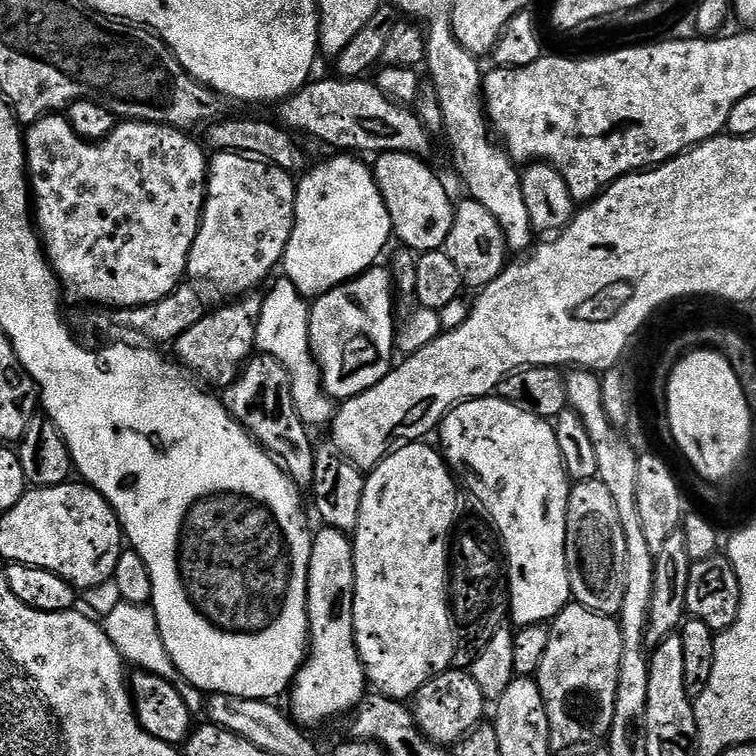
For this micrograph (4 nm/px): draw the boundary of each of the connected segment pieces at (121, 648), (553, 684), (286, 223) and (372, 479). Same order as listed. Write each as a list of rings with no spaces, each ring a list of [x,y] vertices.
[[[119,601],[117,605],[107,614],[105,620],[102,620],[104,633],[114,643],[115,649],[120,656],[135,669],[146,671],[150,674],[164,677],[164,679],[175,683],[175,686],[186,702],[190,711],[199,711],[206,704],[206,698],[199,688],[193,687],[187,680],[181,677],[180,672],[169,658],[165,643],[161,640],[160,627],[158,626],[157,616],[151,607],[145,605],[136,605]]]
[[[570,602],[550,622],[550,646],[542,658],[540,671],[534,679],[540,685],[546,718],[550,722],[550,742],[553,753],[567,748],[580,748],[591,740],[603,741],[614,722],[614,698],[618,698],[618,670],[622,666],[622,630],[614,616],[603,616],[586,606]]]
[[[216,152],[208,165],[208,191],[204,198],[204,213],[194,246],[188,255],[187,275],[193,281],[216,284],[230,298],[255,293],[259,284],[281,267],[290,234],[296,229],[296,185],[293,173],[261,160],[251,160],[236,152]]]
[[[428,442],[405,443],[367,473],[358,526],[351,537],[356,579],[356,649],[364,664],[367,683],[371,687],[373,684],[379,695],[401,702],[415,697],[420,687],[439,672],[449,671],[458,649],[458,633],[450,607],[450,549],[454,544],[452,527],[456,524],[458,480],[443,455],[433,448]]]

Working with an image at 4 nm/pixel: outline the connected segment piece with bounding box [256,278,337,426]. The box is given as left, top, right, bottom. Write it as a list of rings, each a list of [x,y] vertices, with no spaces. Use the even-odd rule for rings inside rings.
[[[280,278],[280,281],[269,290],[268,294],[266,293],[263,299],[264,306],[257,326],[257,349],[263,355],[278,358],[278,362],[286,366],[292,379],[294,406],[298,406],[298,414],[302,422],[309,426],[331,425],[337,405],[325,392],[324,383],[320,377],[320,367],[312,356],[310,326],[308,325],[309,301],[296,289],[294,282],[286,278]]]

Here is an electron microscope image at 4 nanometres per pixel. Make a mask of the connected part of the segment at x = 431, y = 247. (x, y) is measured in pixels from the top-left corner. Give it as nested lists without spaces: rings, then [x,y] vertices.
[[[382,152],[375,157],[374,175],[376,185],[382,194],[382,202],[386,202],[386,210],[390,214],[392,231],[395,239],[401,240],[403,247],[413,254],[421,252],[439,252],[443,249],[446,238],[450,238],[450,226],[454,226],[456,209],[454,200],[448,197],[442,181],[428,164],[423,164],[419,155],[410,152]]]

